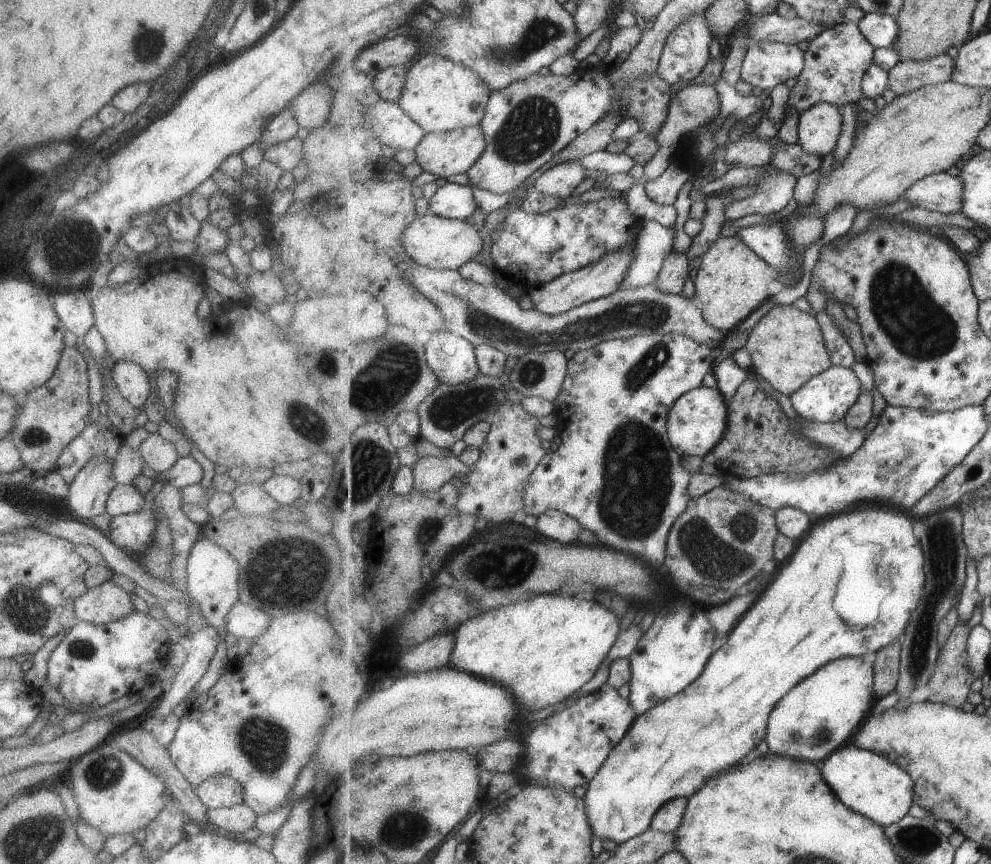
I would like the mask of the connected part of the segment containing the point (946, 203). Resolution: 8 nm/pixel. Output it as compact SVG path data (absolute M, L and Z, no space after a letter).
M946 172L927 176L906 192L906 199L916 207L938 212L963 212L965 207L963 178Z

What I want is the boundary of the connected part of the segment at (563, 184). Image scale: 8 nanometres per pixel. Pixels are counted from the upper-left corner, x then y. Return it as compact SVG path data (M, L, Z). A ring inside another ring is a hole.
M566 161L547 170L536 180L533 189L545 195L558 196L567 201L573 200L574 190L588 177L587 170L580 161Z

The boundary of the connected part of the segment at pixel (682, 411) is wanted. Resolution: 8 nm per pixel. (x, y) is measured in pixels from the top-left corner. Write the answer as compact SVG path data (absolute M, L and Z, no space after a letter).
M701 386L684 394L671 410L671 441L683 457L707 457L724 440L729 424L729 402L725 394L720 388Z

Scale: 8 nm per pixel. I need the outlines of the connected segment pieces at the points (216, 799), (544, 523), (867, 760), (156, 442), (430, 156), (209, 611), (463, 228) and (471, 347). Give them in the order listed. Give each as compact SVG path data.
M211 776L195 788L195 793L209 809L233 807L244 803L242 785L229 776Z
M558 509L550 510L550 512L540 516L538 526L540 526L542 534L546 534L554 540L560 540L564 545L574 542L578 544L580 534L586 530L576 517L571 517L568 513Z
M852 741L821 765L827 781L832 784L844 804L885 827L906 818L915 804L915 778L900 765L894 764L890 758L868 749L864 750Z
M151 433L142 442L140 450L146 464L159 474L168 470L180 458L174 443L159 433Z
M481 125L459 128L453 131L431 132L417 148L417 162L424 171L439 178L452 178L454 174L468 173L487 151L488 141Z
M202 537L194 543L187 560L187 589L200 605L207 624L222 632L225 631L226 615L239 601L239 576L240 565L225 548L208 537Z
M428 214L419 215L407 228L403 241L408 252L417 260L417 264L433 269L461 269L482 252L484 233L484 230L480 230L470 221Z
M438 331L427 342L427 359L442 383L471 383L482 374L477 345L452 331Z

